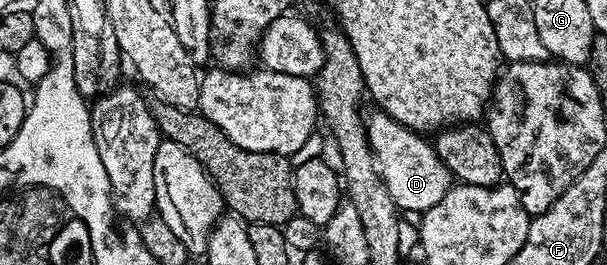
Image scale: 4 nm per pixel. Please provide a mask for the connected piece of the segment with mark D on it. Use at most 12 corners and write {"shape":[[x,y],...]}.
{"shape":[[376,109],[368,143],[401,212],[429,211],[454,180],[421,132]]}

